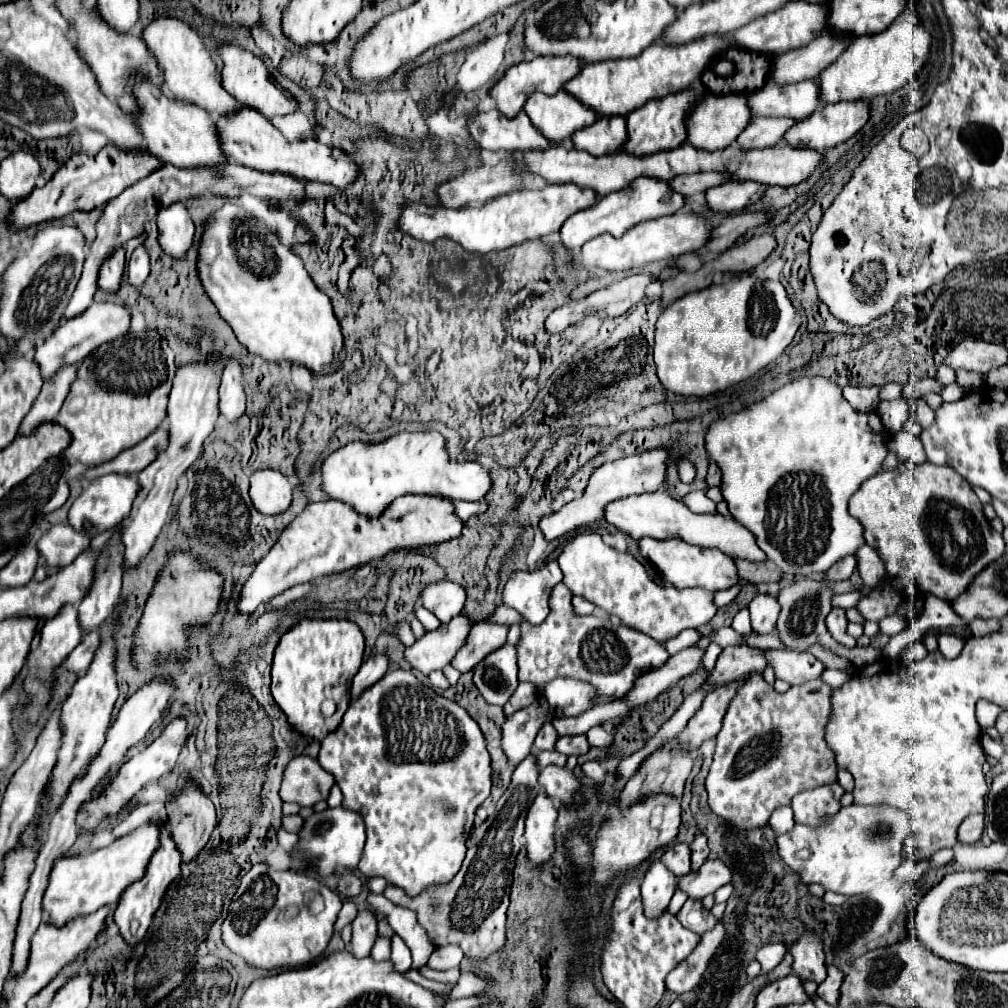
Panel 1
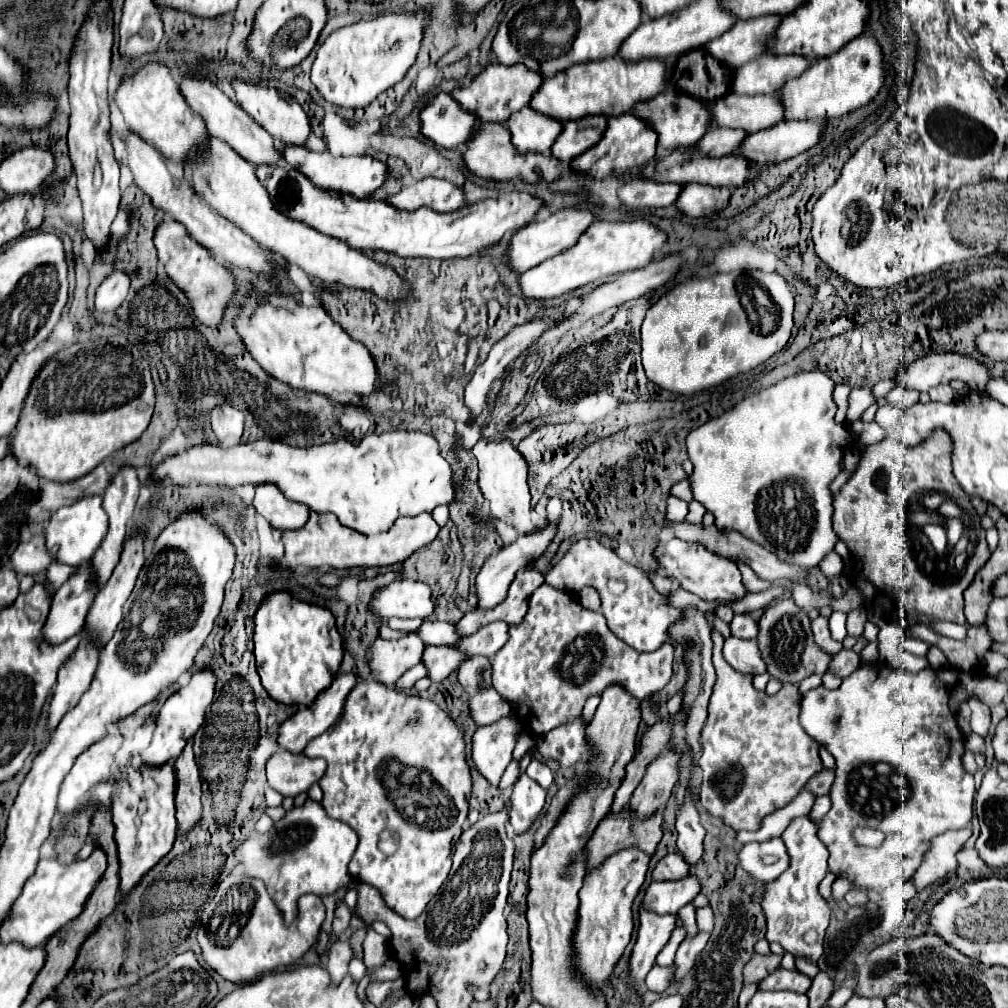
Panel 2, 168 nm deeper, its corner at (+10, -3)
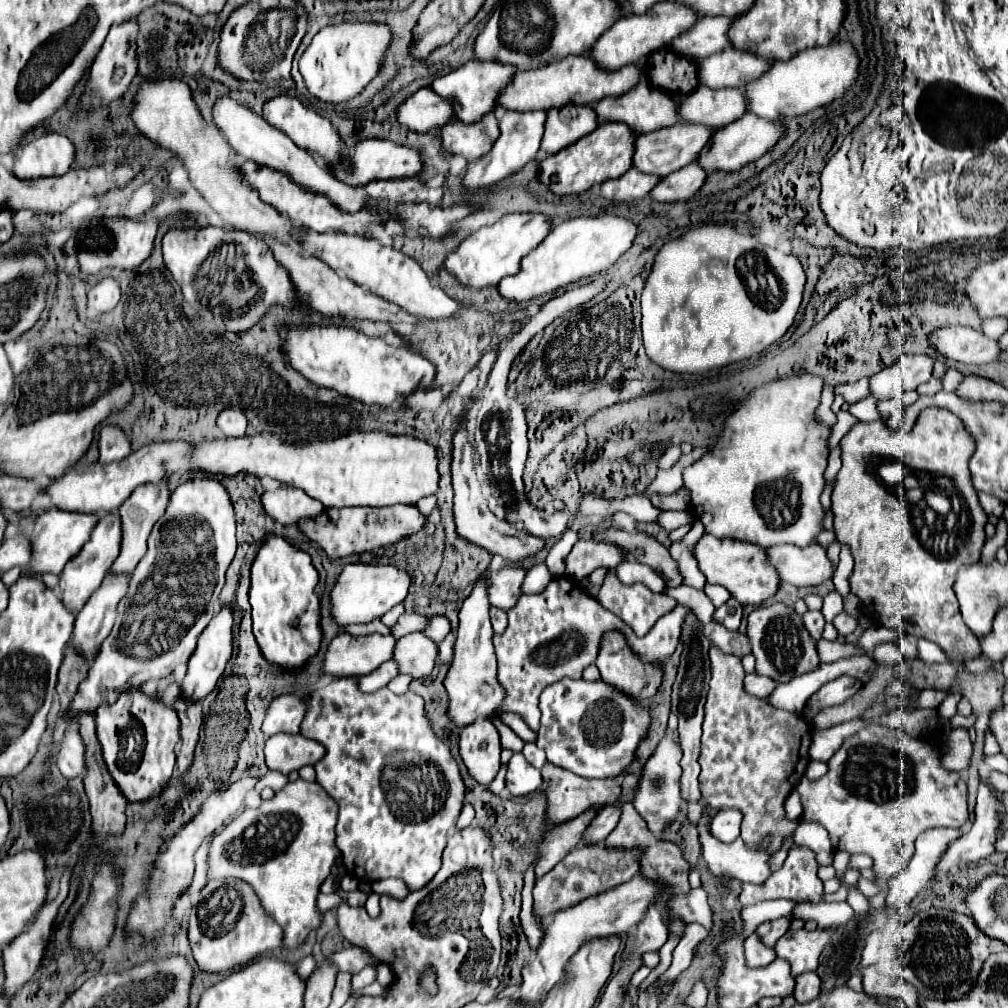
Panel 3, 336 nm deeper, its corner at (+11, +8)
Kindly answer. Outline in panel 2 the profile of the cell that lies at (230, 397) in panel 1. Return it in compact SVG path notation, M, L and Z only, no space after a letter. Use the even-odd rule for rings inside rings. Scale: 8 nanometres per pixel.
M219 404L211 410L211 426L219 442L237 442L243 434L243 414L229 404Z

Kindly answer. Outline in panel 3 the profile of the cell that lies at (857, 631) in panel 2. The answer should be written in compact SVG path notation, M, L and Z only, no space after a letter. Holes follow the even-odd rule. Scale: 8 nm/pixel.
M840 613L836 619L834 619L834 627L838 629L838 633L842 637L850 635L854 629L856 629L856 617L848 615L848 613Z

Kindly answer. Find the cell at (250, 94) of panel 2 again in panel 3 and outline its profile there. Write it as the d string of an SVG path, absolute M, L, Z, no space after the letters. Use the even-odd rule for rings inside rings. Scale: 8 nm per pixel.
M274 97L264 105L264 117L268 119L268 123L272 123L274 127L278 127L280 131L284 131L298 147L306 149L306 151L314 151L318 155L322 155L326 167L338 165L338 161L342 159L342 137L340 133L332 127L332 123L324 117L320 117L318 113L314 113L312 109L306 109L298 99L294 97Z

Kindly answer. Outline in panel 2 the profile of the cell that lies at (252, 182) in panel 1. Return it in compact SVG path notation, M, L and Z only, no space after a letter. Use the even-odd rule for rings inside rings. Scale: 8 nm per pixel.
M261 164L255 170L259 182L267 188L273 206L307 226L339 238L347 240L351 248L357 250L385 250L395 252L403 258L453 258L453 256L473 256L489 246L495 246L505 234L517 232L517 228L525 228L525 224L535 222L535 216L545 206L545 202L527 192L505 192L499 198L487 198L475 202L471 206L463 206L449 214L439 214L431 208L417 208L413 212L393 208L387 202L377 200L361 200L349 194L333 192L317 188L295 168L283 164Z

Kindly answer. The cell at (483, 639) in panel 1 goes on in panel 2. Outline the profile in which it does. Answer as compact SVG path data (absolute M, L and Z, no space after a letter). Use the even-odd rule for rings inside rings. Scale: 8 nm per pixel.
M427 646L423 652L423 662L429 668L429 678L433 682L445 680L465 660L467 656L457 646Z

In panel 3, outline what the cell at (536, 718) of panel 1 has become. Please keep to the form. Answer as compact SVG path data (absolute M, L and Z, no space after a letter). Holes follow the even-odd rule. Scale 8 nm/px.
M476 719L460 731L460 757L480 785L490 785L500 769L500 735L492 721Z

